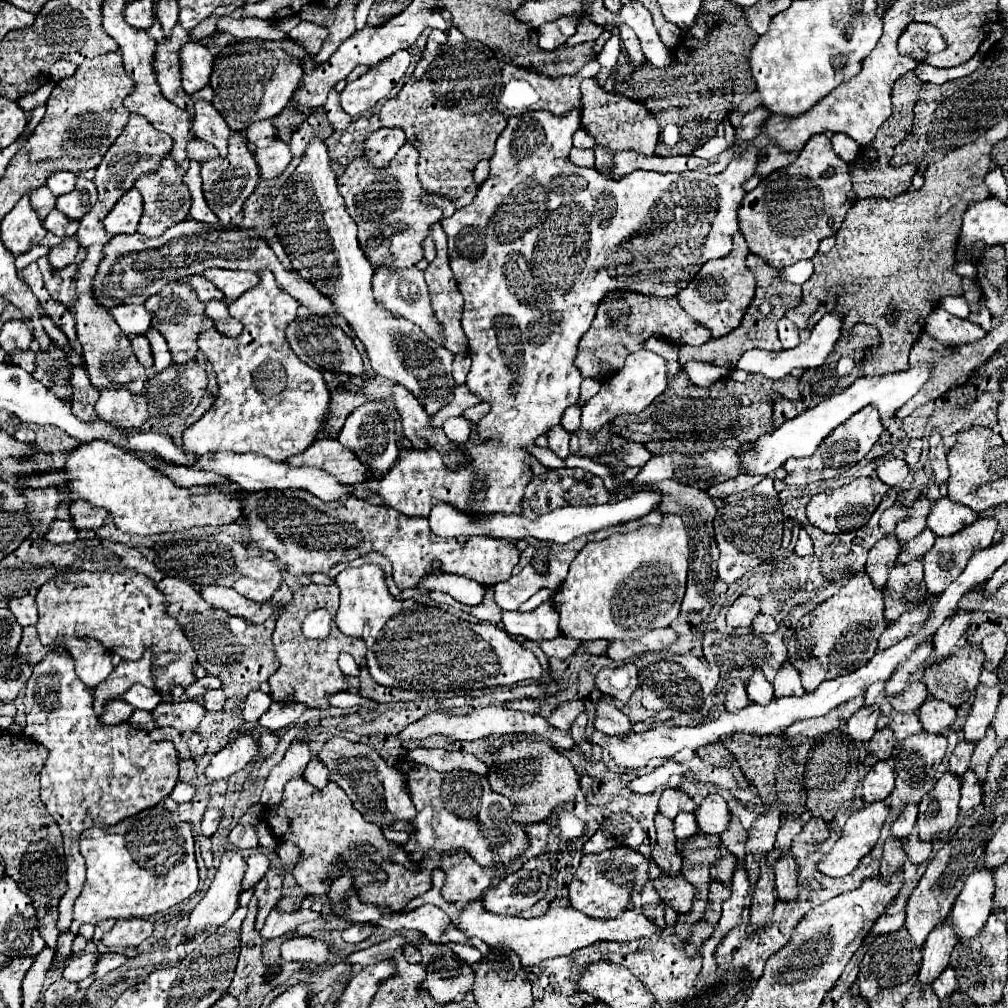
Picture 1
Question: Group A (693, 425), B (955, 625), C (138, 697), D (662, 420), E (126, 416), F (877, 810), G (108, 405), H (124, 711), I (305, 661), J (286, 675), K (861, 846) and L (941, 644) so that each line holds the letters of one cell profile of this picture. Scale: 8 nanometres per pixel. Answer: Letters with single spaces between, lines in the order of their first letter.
A D
B L
C
E G
F K
H
I J

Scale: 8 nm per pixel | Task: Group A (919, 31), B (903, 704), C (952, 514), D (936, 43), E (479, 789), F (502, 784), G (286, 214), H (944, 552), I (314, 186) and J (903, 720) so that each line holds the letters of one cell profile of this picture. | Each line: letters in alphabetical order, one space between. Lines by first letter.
A D
B
C
E
F
G I
H
J

